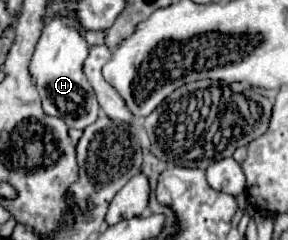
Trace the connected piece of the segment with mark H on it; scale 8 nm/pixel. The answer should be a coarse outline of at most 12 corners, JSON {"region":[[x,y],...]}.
{"region":[[50,18],[30,72],[42,108],[70,128],[98,118],[82,74],[88,42],[72,18]]}

